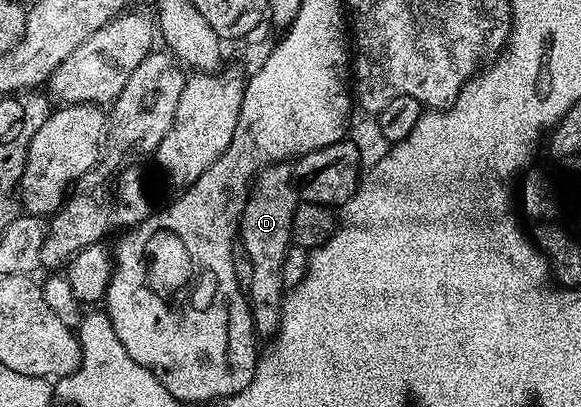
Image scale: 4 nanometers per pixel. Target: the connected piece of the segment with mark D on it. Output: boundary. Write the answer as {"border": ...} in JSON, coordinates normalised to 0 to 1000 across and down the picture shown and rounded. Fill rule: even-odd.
{"border":[[[475,398],[437,440],[410,548],[415,622],[423,624],[434,649],[434,688],[427,705],[430,774],[437,789],[437,818],[451,835],[470,833],[482,796],[489,730],[485,658],[503,602],[503,531],[515,494],[513,469],[503,455],[501,400]]]}

